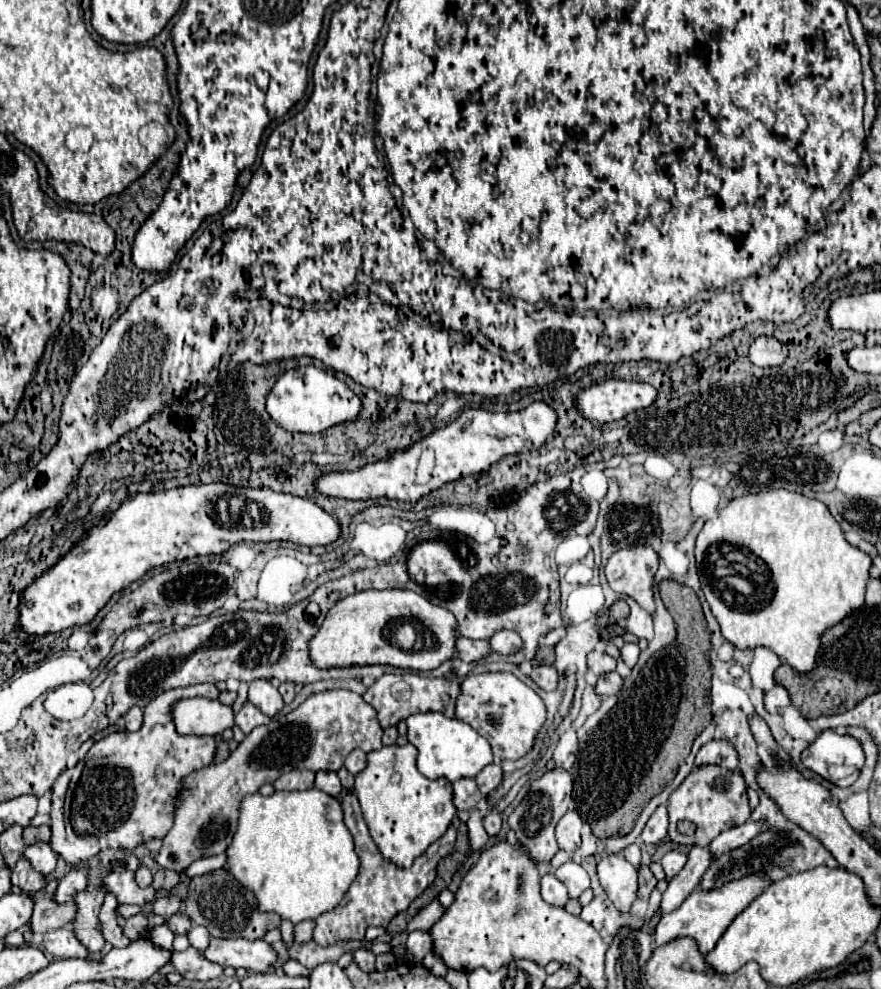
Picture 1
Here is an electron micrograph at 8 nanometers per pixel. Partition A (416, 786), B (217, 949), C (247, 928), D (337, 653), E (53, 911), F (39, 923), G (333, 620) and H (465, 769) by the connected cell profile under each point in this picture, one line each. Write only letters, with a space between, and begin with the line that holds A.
A
B
C
D G
E F
H

